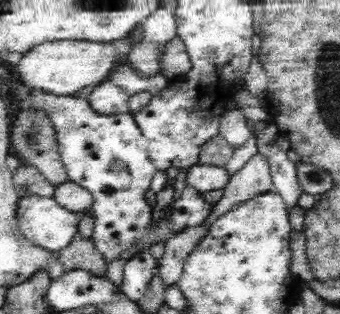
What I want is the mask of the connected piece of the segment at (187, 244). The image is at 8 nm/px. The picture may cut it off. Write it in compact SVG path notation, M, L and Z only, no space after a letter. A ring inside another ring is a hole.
M205 226L183 230L181 234L175 234L165 241L164 253L159 262L159 278L163 281L165 288L178 283L187 255L204 237L204 230Z

